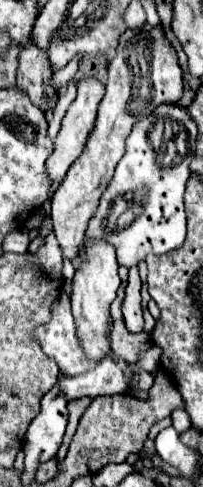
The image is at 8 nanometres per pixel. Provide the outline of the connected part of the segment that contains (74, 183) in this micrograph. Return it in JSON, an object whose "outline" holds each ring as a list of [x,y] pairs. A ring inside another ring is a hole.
{"outline":[[[145,24],[139,30],[127,28],[121,36],[115,58],[109,60],[107,92],[99,104],[97,124],[89,136],[89,142],[51,198],[53,234],[63,250],[63,258],[75,260],[79,256],[87,222],[95,214],[99,196],[103,194],[103,188],[107,188],[119,158],[125,154],[125,138],[131,132],[131,126],[139,118],[151,114],[159,104],[175,104],[181,98],[181,92],[183,78],[177,50],[169,42],[163,26]]]}

